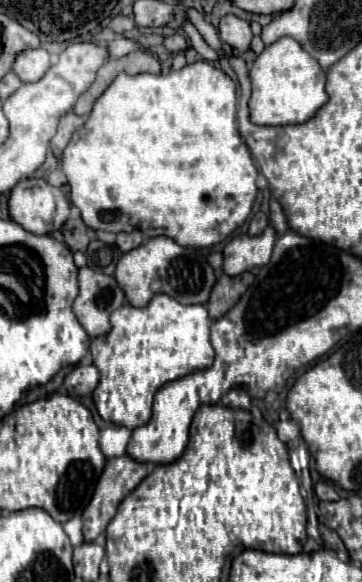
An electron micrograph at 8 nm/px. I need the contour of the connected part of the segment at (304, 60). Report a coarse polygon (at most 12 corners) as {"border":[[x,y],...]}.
{"border":[[294,38],[250,68],[250,120],[302,124],[328,102],[326,72]]}

